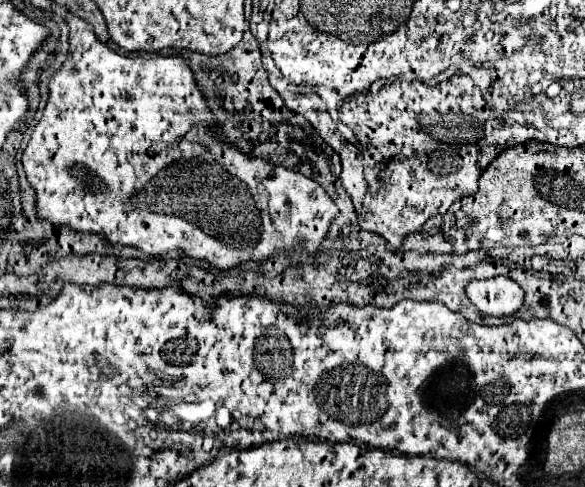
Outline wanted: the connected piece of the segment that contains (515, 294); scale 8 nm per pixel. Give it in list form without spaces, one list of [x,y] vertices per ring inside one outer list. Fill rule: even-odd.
[[[507,276],[473,280],[467,286],[467,296],[485,316],[513,316],[523,306],[523,288]]]

